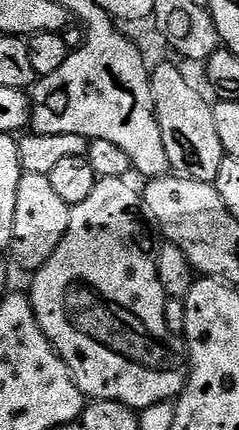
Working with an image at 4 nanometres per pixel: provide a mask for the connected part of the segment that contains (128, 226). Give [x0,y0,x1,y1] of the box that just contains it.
[30,178,188,412]

